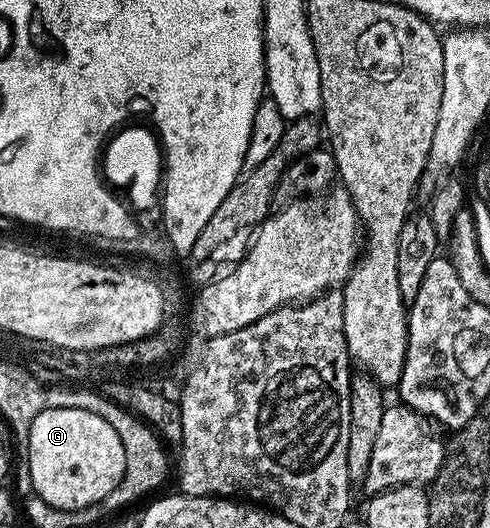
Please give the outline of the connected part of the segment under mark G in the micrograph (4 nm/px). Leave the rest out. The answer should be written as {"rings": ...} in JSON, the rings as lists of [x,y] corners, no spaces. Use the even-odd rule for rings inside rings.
{"rings":[[[53,406],[51,410],[40,412],[29,426],[29,444],[26,449],[26,472],[33,493],[57,510],[88,510],[97,507],[97,502],[106,502],[117,486],[122,485],[126,471],[126,453],[120,436],[108,420],[79,406]]]}

